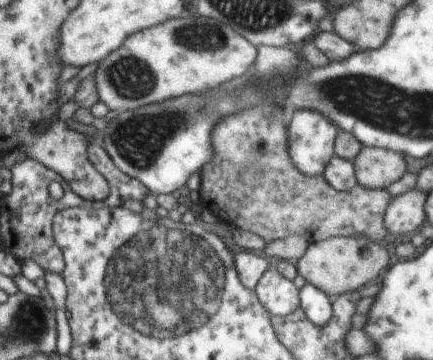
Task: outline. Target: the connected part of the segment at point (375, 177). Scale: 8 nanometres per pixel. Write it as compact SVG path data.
M362 146L352 162L358 184L372 190L387 189L407 171L403 155L373 146Z

